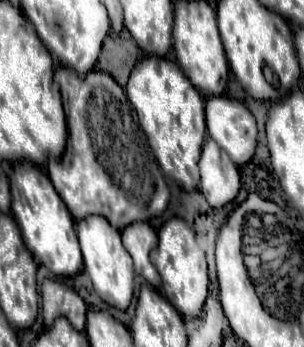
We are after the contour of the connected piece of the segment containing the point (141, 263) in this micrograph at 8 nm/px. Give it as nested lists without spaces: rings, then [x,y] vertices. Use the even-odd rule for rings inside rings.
[[[139,221],[139,225],[127,225],[121,237],[123,237],[125,249],[131,253],[135,261],[135,269],[147,279],[147,283],[159,289],[161,287],[159,271],[151,263],[151,251],[155,249],[155,241],[157,241],[155,229],[147,221]]]

